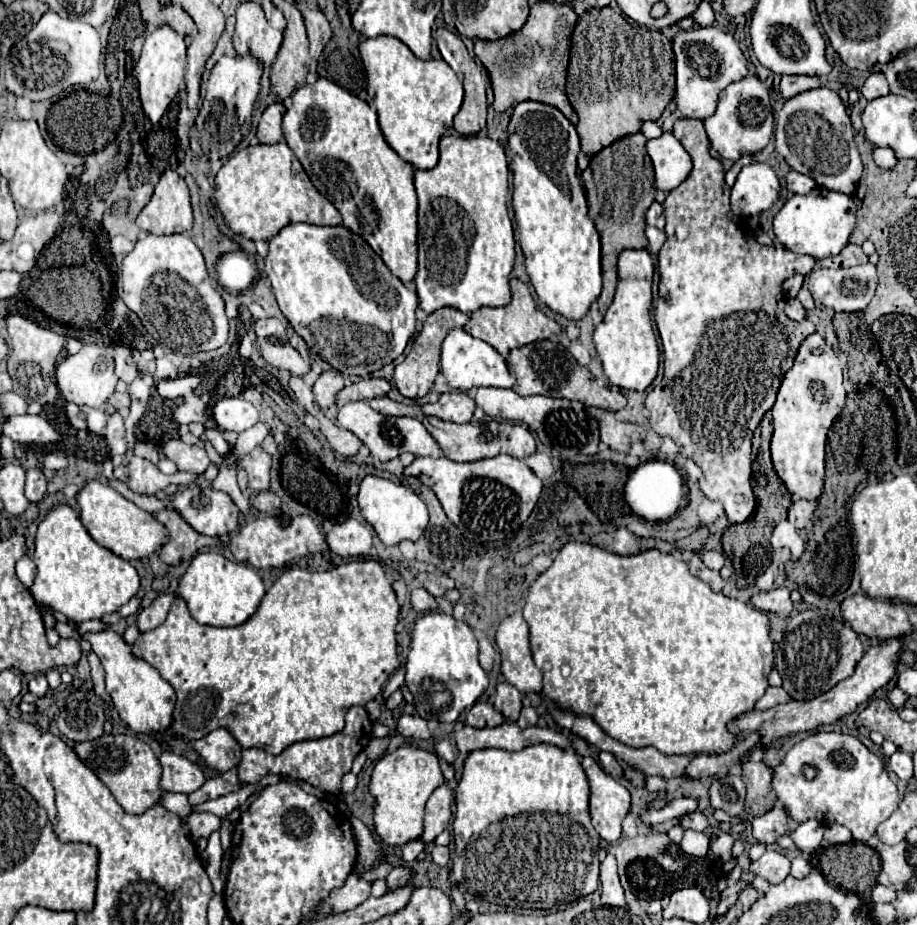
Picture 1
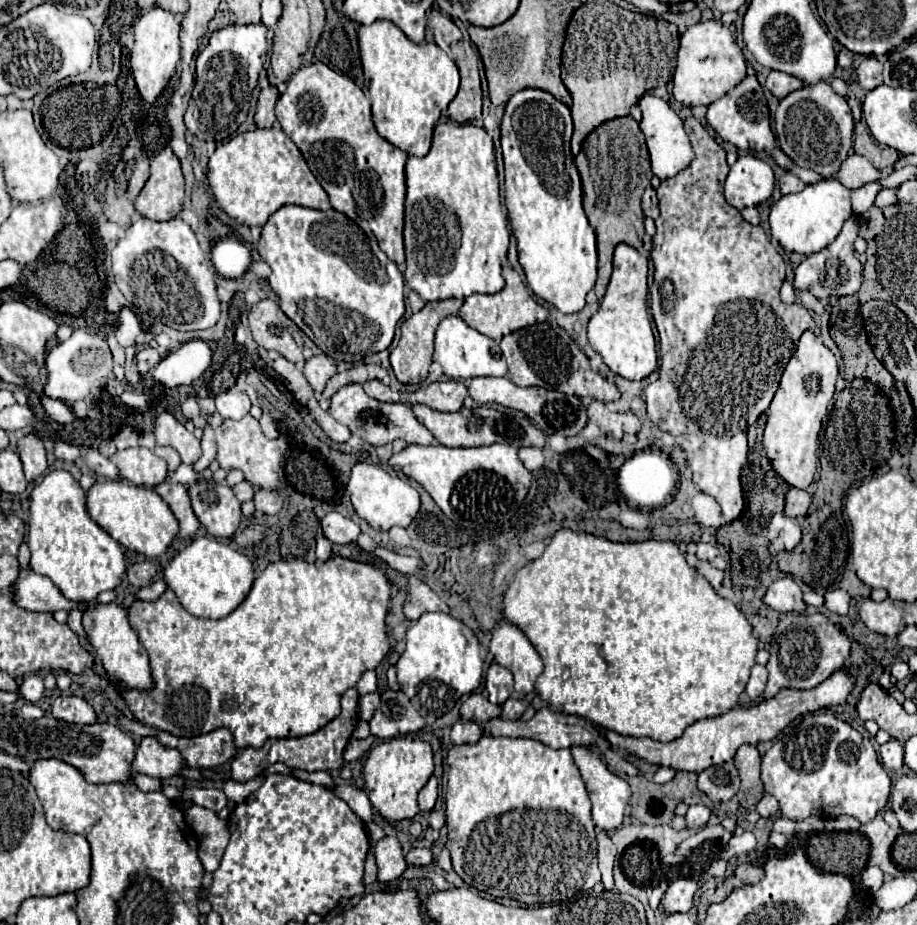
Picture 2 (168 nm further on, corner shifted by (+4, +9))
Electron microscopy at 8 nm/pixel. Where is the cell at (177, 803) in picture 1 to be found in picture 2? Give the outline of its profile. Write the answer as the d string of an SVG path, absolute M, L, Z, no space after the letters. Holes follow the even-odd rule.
M132 774L130 778L142 792L152 792L152 790L160 790L160 780L146 776L146 774Z

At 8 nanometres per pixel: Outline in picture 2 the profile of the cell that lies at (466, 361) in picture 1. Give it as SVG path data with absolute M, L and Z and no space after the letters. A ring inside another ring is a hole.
M448 316L440 322L436 330L434 360L442 366L444 374L451 379L466 380L476 376L506 376L508 374L508 366L504 356L500 354L500 346L492 338L470 328L460 316Z

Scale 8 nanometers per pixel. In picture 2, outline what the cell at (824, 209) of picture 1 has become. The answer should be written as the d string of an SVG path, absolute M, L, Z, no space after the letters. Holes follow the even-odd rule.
M824 178L816 184L806 186L802 192L782 196L770 212L770 230L772 238L786 252L796 254L816 254L830 246L842 230L844 220L852 214L850 208L850 190L842 186L836 178Z

